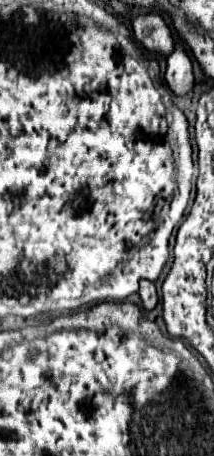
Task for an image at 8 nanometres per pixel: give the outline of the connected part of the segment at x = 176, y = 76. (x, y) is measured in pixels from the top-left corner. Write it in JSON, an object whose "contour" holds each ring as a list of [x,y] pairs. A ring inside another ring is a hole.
{"contour":[[[179,44],[171,52],[171,56],[167,58],[165,80],[167,80],[169,88],[177,96],[189,94],[193,90],[193,86],[195,86],[195,78],[193,78],[193,70],[191,70],[191,60],[189,60],[189,56],[185,54],[185,50]]]}

